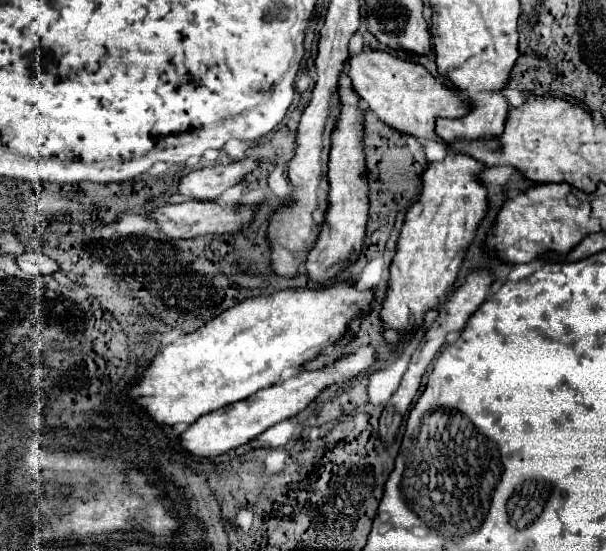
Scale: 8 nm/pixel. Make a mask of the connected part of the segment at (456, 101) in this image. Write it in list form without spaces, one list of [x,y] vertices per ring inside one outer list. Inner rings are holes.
[[[363,49],[349,57],[347,75],[351,79],[353,91],[369,103],[369,109],[389,127],[403,135],[413,135],[421,141],[439,141],[435,135],[437,117],[463,117],[467,113],[467,99],[447,89],[437,77],[433,77],[425,67],[391,55],[381,49]]]

